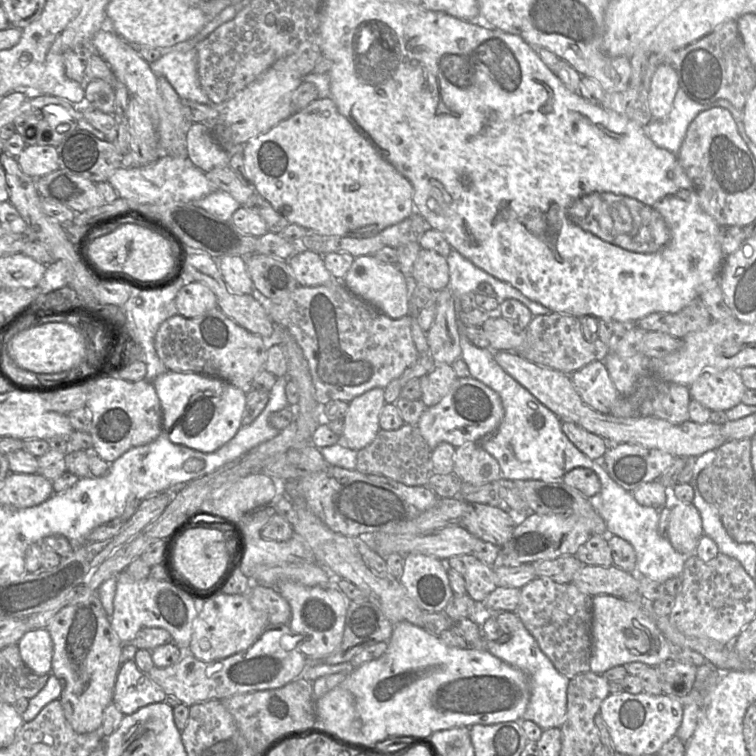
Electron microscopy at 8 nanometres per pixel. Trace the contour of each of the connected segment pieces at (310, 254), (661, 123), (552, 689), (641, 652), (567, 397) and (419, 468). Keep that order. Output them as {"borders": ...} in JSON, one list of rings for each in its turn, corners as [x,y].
{"borders":[[[[304,250],[292,255],[287,262],[300,286],[319,286],[334,279],[325,267],[323,255],[317,252]]],[[[678,88],[667,117],[661,120],[652,120],[644,127],[646,135],[656,146],[666,149],[678,157],[680,146],[690,122],[700,112],[715,107],[727,109],[736,122],[743,120],[743,110],[737,109],[725,99],[700,104],[691,100],[682,89]]],[[[519,617],[518,622],[516,622],[516,629],[509,634],[511,635],[509,641],[503,644],[485,640],[485,649],[503,662],[519,668],[528,676],[530,699],[523,719],[533,721],[542,730],[560,728],[566,720],[567,687],[570,680],[556,670]]],[[[600,594],[592,596],[592,655],[590,671],[603,674],[608,669],[630,662],[656,667],[672,658],[675,649],[654,620],[637,604],[623,598]]],[[[495,351],[494,359],[506,373],[554,412],[561,421],[577,424],[587,431],[601,436],[608,443],[638,444],[645,448],[655,448],[669,453],[675,458],[696,458],[709,450],[716,450],[726,441],[723,435],[723,426],[710,421],[696,423],[689,419],[681,423],[672,423],[654,416],[616,417],[612,414],[603,414],[582,400],[570,375],[533,363],[516,352]]],[[[404,423],[397,430],[379,429],[374,440],[357,451],[355,470],[363,474],[385,476],[408,486],[428,486],[433,473],[431,452],[417,425]]]]}

